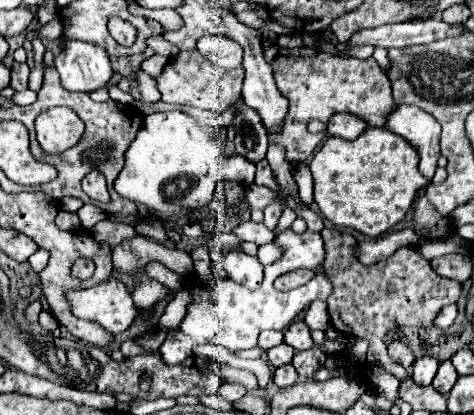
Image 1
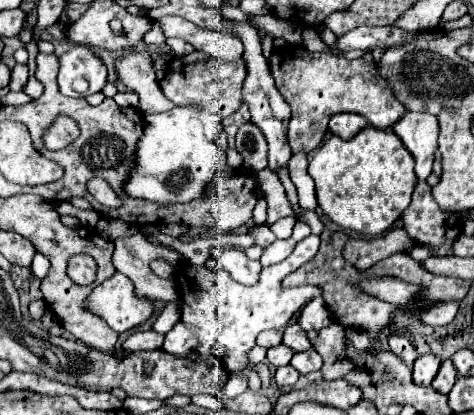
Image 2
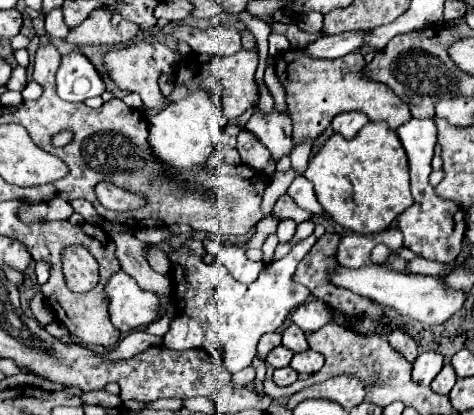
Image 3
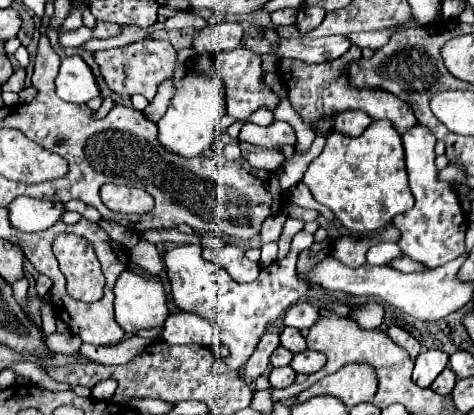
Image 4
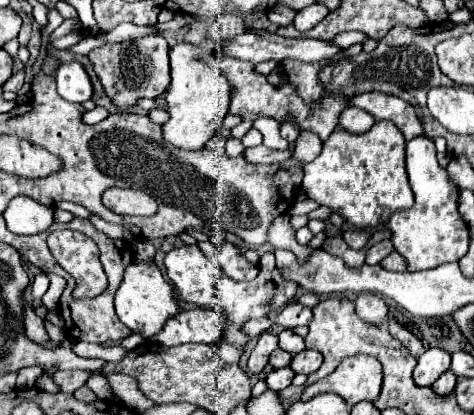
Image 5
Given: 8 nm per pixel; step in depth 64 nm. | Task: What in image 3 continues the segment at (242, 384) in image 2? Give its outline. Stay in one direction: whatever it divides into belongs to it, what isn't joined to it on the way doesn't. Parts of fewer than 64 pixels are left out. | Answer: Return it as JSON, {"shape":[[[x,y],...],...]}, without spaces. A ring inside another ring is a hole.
{"shape":[[[250,364],[248,368],[245,368],[241,372],[237,372],[232,375],[232,384],[234,384],[234,386],[246,386],[246,384],[250,384],[255,377],[255,368],[252,364]]]}

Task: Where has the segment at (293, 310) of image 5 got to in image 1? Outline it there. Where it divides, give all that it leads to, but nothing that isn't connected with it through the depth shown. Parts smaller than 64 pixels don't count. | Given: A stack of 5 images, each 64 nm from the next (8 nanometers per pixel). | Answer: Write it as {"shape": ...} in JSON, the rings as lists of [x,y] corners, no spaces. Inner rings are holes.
{"shape":[[[312,302],[312,304],[308,306],[308,310],[306,310],[304,322],[306,322],[312,330],[326,330],[326,328],[330,326],[326,302]]]}

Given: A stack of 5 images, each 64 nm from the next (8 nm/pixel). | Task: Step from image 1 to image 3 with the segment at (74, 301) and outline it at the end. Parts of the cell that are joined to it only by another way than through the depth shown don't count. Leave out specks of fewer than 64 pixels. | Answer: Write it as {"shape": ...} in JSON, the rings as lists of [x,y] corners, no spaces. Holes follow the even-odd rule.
{"shape":[[[116,272],[104,286],[110,320],[116,330],[130,332],[150,324],[158,314],[158,296],[142,290],[134,278]]]}

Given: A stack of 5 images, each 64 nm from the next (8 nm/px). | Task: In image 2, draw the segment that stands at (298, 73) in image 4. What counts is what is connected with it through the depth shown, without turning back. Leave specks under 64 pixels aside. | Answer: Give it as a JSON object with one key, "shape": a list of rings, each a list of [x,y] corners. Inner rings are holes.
{"shape":[[[292,46],[286,50],[274,50],[270,54],[270,66],[276,70],[276,88],[292,108],[288,124],[288,144],[292,154],[310,154],[316,150],[326,134],[332,114],[354,112],[364,116],[376,128],[390,128],[406,110],[394,98],[388,82],[378,74],[378,66],[362,58],[344,60],[334,54],[308,52],[304,46]]]}

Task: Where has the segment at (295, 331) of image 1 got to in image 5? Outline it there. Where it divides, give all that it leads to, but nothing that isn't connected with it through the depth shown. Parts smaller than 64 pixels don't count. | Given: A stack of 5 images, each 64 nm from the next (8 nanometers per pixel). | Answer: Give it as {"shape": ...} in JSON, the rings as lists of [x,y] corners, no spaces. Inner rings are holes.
{"shape":[[[282,330],[278,334],[278,338],[280,338],[280,348],[286,350],[286,352],[290,352],[290,354],[298,354],[298,352],[306,350],[304,338],[298,336],[294,330]]]}

